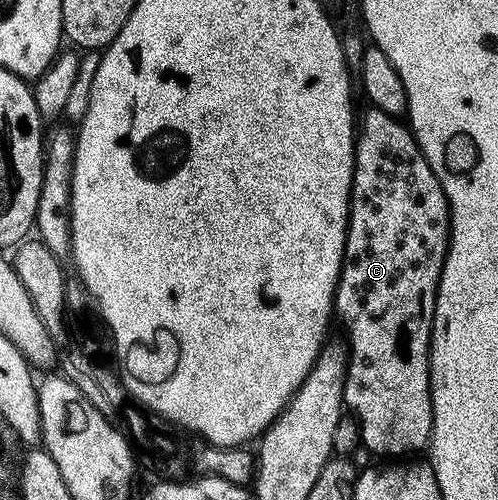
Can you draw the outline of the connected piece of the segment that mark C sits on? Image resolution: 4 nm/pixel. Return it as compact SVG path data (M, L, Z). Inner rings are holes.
M374 108L366 109L366 114L359 118L359 129L355 134L355 145L353 148L353 187L349 193L349 227L347 228L347 236L345 237L345 259L341 265L341 275L337 281L337 294L333 298L333 309L335 311L336 321L341 321L341 326L345 329L343 335L344 341L349 347L349 367L345 373L345 397L344 405L347 407L348 413L356 418L357 426L361 429L361 446L364 449L369 449L373 454L401 454L397 456L413 456L416 450L424 451L429 444L429 437L433 431L433 405L431 404L431 388L429 387L429 337L433 335L433 313L435 312L435 304L437 303L437 285L441 279L441 269L445 263L445 253L449 250L449 202L445 199L445 193L441 187L441 182L435 176L433 169L427 164L427 160L423 156L423 152L419 148L419 144L415 140L412 130L400 117L388 114L382 110Z

